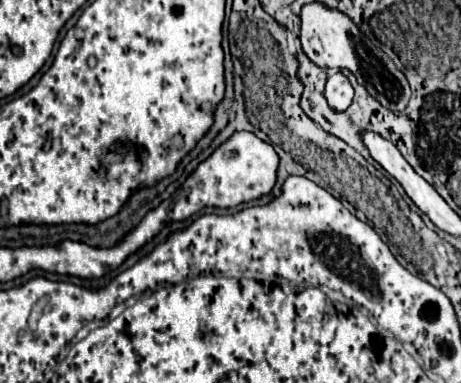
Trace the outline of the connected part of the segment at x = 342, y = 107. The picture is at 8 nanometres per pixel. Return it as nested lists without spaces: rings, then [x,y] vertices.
[[[338,71],[328,77],[326,99],[328,99],[330,107],[334,107],[336,111],[346,111],[346,107],[350,107],[350,103],[352,103],[352,97],[354,97],[354,89],[344,73]]]

